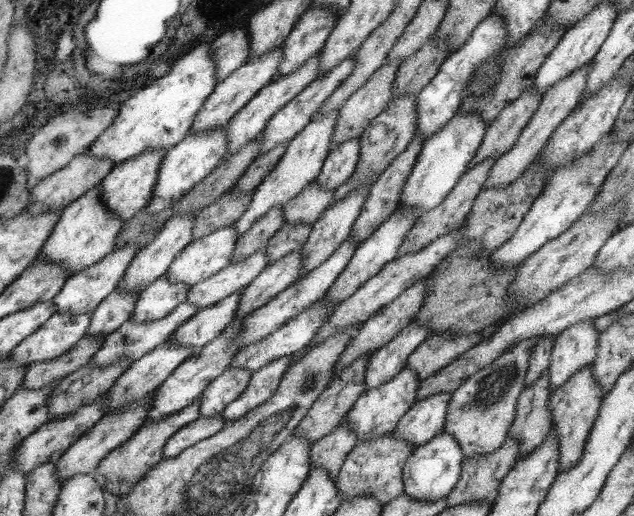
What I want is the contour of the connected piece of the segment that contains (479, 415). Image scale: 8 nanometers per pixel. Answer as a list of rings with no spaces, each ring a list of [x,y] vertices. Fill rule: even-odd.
[[[535,337],[519,342],[452,392],[444,430],[458,441],[465,458],[493,454],[509,439],[517,400],[526,388],[525,376],[538,341],[539,337]]]

